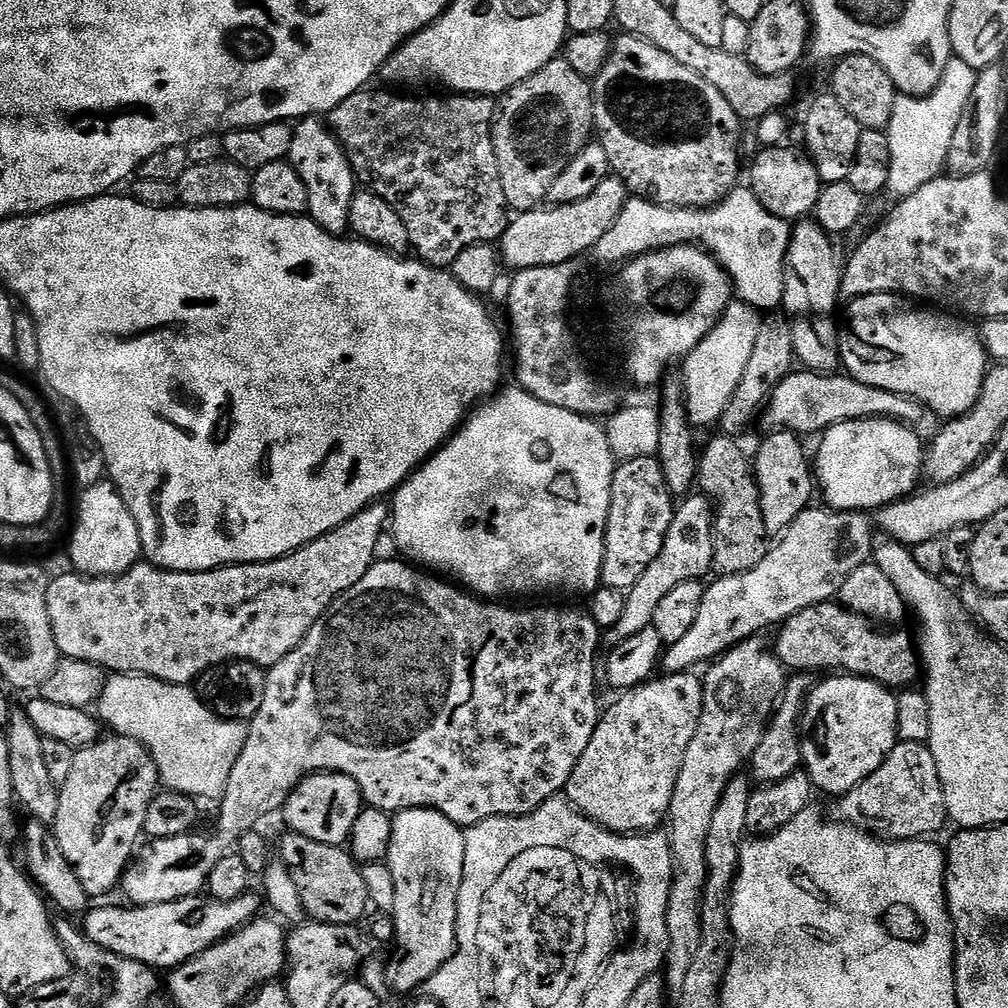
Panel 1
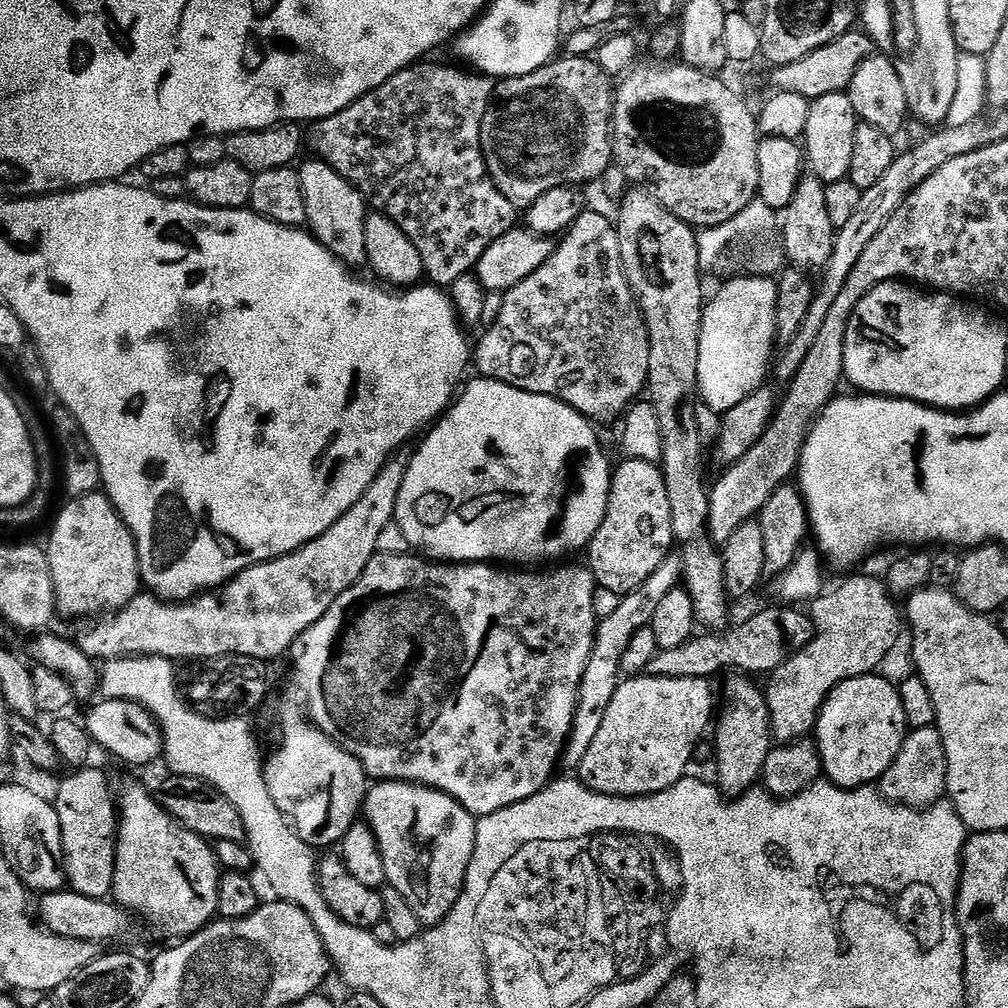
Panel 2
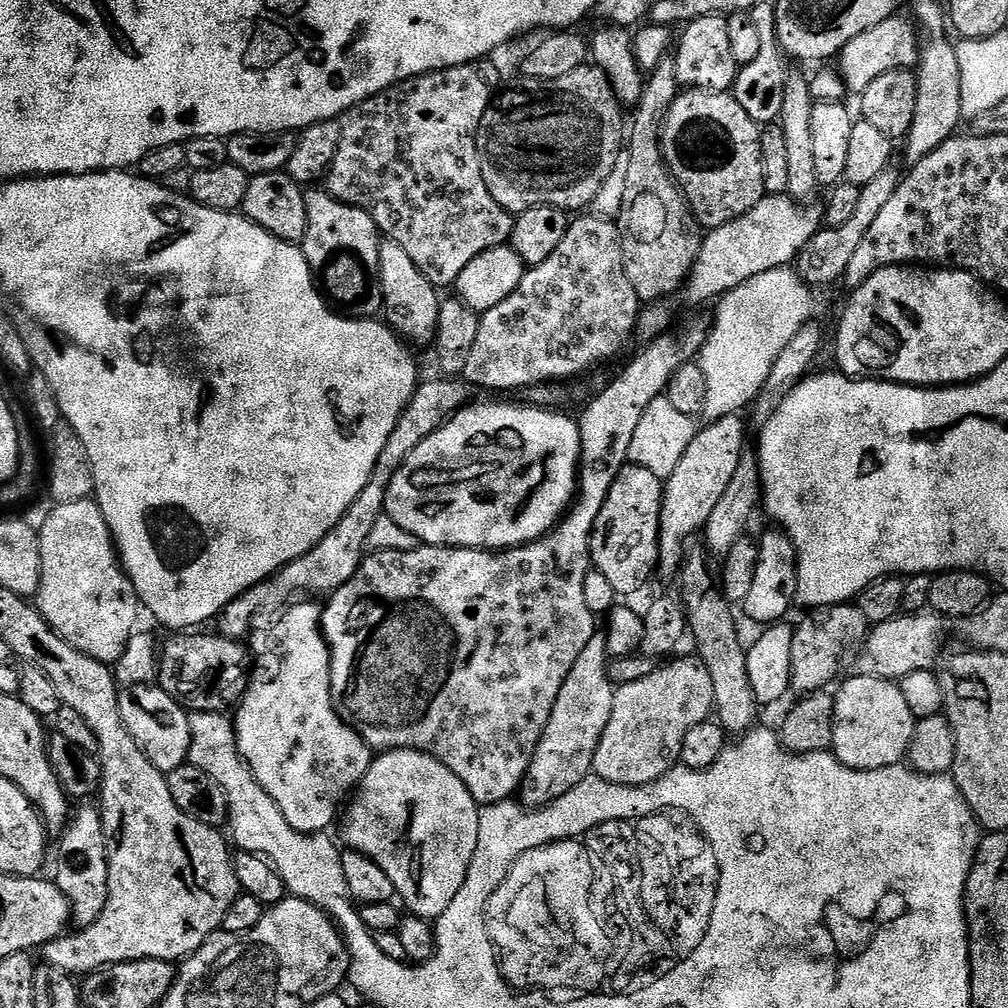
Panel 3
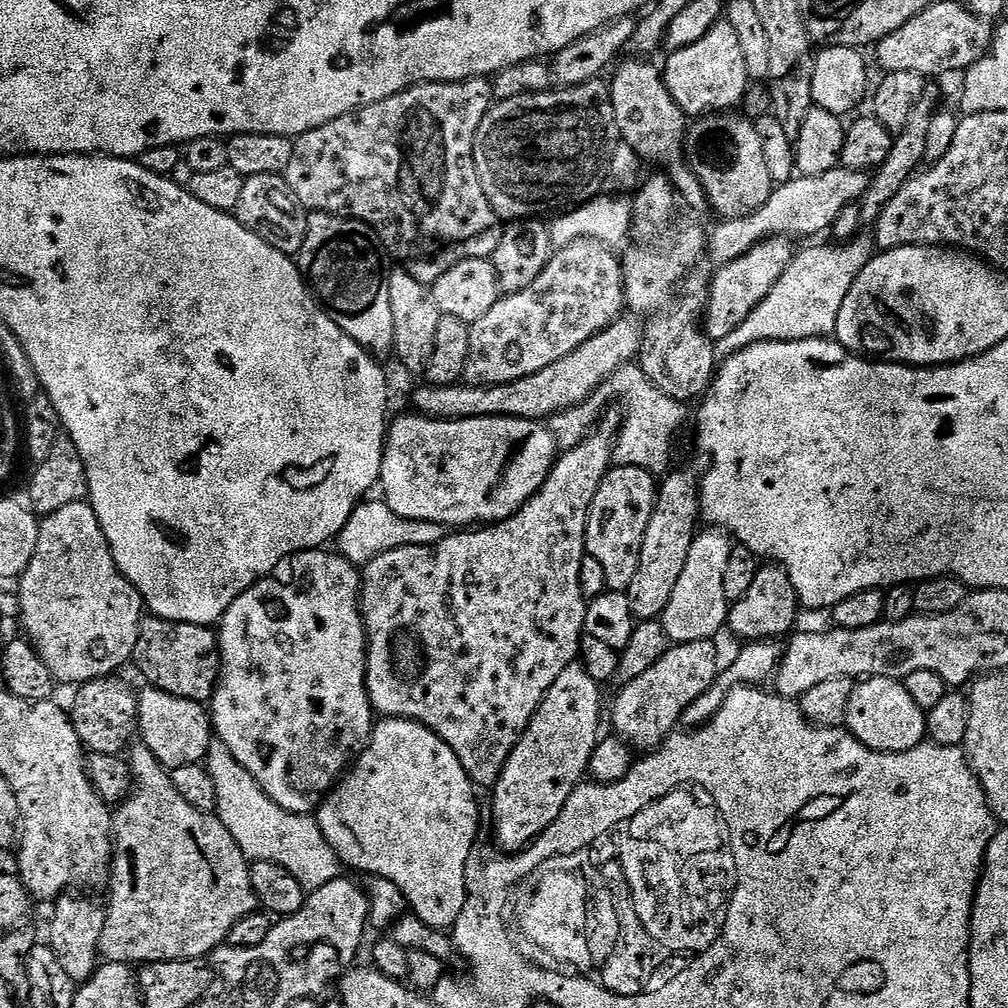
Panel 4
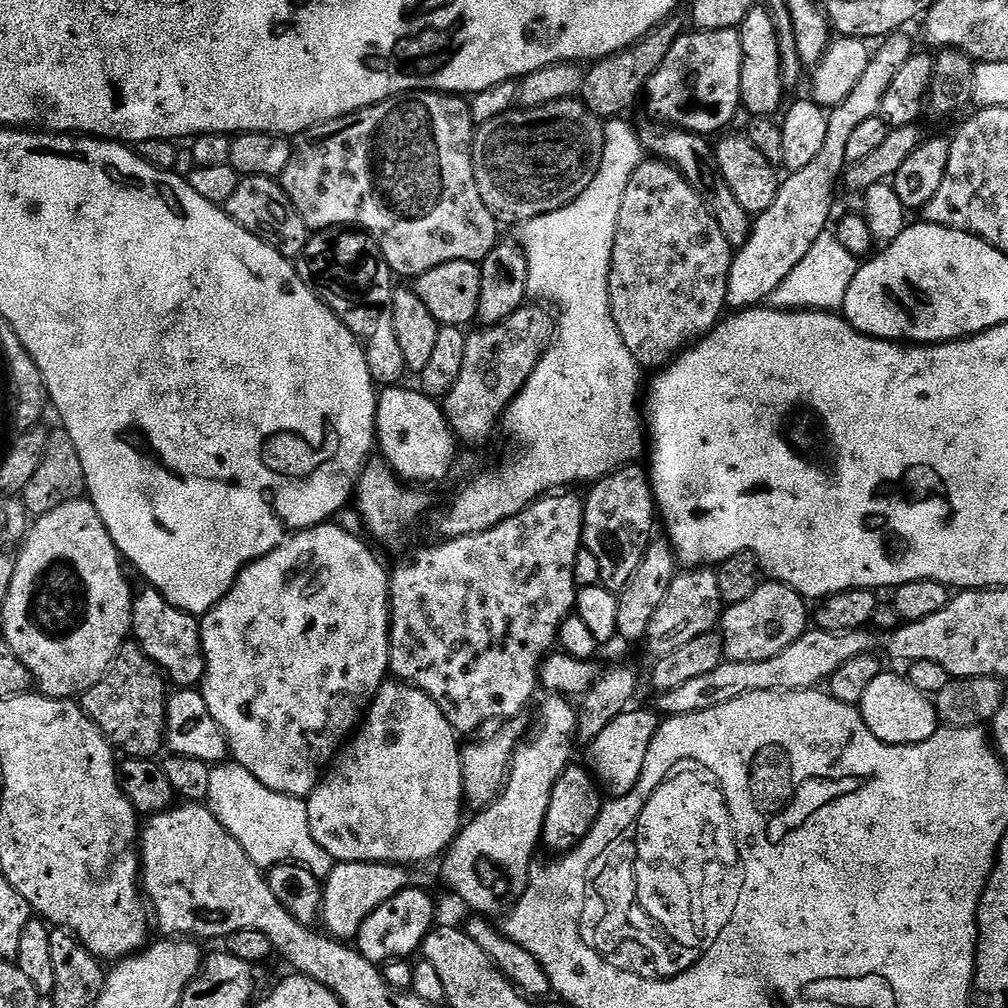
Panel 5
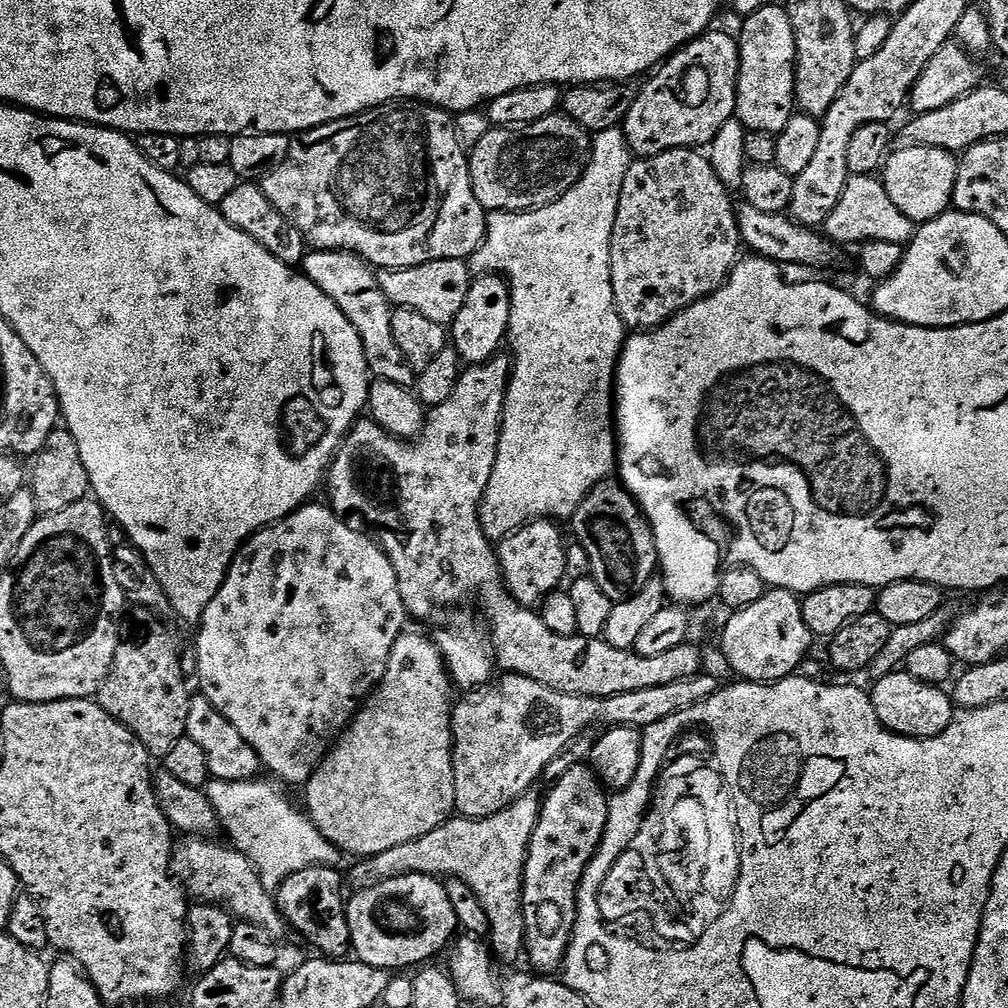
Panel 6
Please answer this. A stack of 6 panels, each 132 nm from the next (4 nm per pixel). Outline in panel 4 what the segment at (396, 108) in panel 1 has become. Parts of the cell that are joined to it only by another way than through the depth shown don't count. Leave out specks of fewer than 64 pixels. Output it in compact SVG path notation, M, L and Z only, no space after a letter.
M484 78L453 80L451 84L413 84L382 102L374 102L365 108L355 108L350 114L342 114L342 118L334 118L314 130L295 137L294 155L290 158L290 166L286 166L282 174L290 190L294 190L298 202L302 202L302 206L307 208L309 213L329 212L331 216L345 216L369 224L380 235L380 240L388 249L389 257L396 259L397 256L400 259L397 261L411 276L418 278L418 282L430 286L438 278L442 278L446 270L458 266L458 262L470 258L483 260L491 258L504 233L505 225L500 215L490 206L482 190L482 182L478 182L478 170L474 166L474 134L478 134L478 126L482 126L482 118L486 118L488 109L493 103L493 85Z

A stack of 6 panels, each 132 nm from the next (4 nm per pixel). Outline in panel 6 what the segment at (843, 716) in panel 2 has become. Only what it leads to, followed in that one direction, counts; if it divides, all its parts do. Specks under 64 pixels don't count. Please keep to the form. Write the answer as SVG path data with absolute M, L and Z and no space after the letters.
M903 670L890 673L886 678L875 681L871 687L874 714L880 719L883 728L889 728L891 732L900 736L913 736L915 740L925 740L942 734L952 725L954 701L943 687L918 682L918 678Z

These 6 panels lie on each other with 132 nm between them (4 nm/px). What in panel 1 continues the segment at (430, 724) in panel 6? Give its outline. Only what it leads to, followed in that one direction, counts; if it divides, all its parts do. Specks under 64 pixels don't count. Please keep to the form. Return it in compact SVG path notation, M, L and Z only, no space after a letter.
M406 808L392 816L392 837L386 861L394 874L396 906L392 920L396 923L395 943L404 951L404 961L396 973L391 973L390 984L400 992L423 989L427 980L456 952L456 919L458 918L458 890L462 886L462 866L466 862L464 829L450 822L433 808Z

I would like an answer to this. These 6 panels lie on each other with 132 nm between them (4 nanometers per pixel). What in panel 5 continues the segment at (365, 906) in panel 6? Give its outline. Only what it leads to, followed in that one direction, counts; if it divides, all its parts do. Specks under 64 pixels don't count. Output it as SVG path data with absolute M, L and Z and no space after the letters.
M420 886L402 889L398 894L394 894L394 898L382 902L382 906L378 906L378 910L374 910L370 918L362 922L358 950L371 964L380 966L385 961L408 958L411 957L411 952L421 951L425 937L434 927L432 919L436 916L436 908L432 905L431 898L422 889Z

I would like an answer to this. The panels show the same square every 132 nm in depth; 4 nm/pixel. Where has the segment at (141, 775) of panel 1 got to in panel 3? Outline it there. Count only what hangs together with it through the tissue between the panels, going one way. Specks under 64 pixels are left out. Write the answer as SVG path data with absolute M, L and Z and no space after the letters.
M84 802L80 809L73 811L70 816L71 823L65 827L60 840L60 861L56 864L56 876L54 882L58 890L68 899L68 905L72 907L71 923L77 929L90 926L106 910L108 901L108 847L106 846L106 834L100 821L100 809L95 803Z

